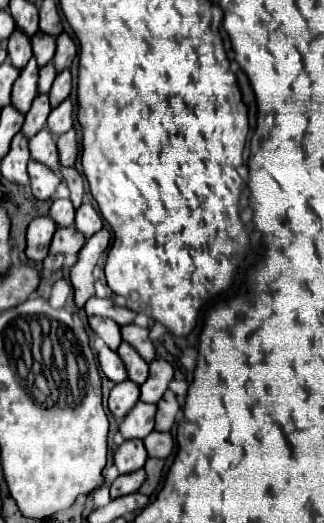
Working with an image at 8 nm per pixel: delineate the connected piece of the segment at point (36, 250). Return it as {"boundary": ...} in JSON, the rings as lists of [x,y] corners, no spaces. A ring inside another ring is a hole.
{"boundary":[[[39,216],[35,220],[31,220],[29,228],[27,228],[27,258],[35,260],[35,262],[43,262],[49,254],[49,242],[51,236],[55,232],[57,224],[49,218],[49,216]]]}

